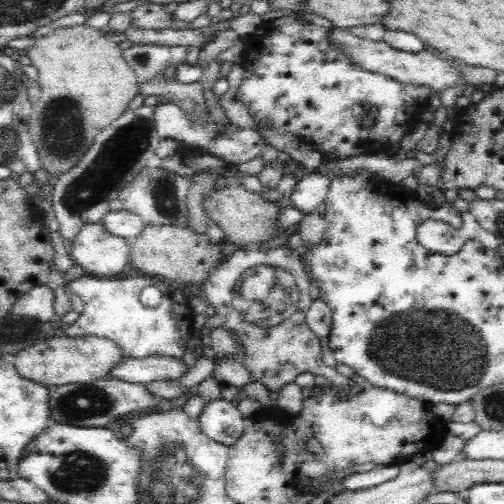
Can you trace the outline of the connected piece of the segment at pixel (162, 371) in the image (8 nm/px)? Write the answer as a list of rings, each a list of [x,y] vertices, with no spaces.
[[[148,352],[146,355],[126,355],[108,376],[130,383],[145,384],[156,380],[173,380],[187,370],[188,367],[184,367],[179,360]]]

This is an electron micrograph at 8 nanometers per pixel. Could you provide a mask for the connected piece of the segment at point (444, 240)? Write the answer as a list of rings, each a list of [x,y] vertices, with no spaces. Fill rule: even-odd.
[[[468,211],[462,213],[462,226],[458,229],[441,220],[425,220],[417,228],[417,240],[426,250],[444,256],[460,253],[467,240],[477,240],[495,251],[499,246],[496,236],[486,232]]]

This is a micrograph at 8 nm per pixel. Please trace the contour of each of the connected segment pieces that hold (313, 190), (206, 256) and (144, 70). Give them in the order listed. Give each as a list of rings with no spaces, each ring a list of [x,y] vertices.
[[[321,175],[304,176],[292,190],[289,206],[301,210],[304,215],[312,214],[320,204],[325,202],[330,179]]]
[[[144,225],[129,248],[129,268],[138,268],[144,274],[180,287],[204,282],[221,258],[222,245],[208,246],[206,234],[196,235],[189,227]]]
[[[132,45],[122,51],[122,58],[137,77],[137,84],[146,84],[149,79],[160,76],[164,69],[186,60],[184,46]]]

